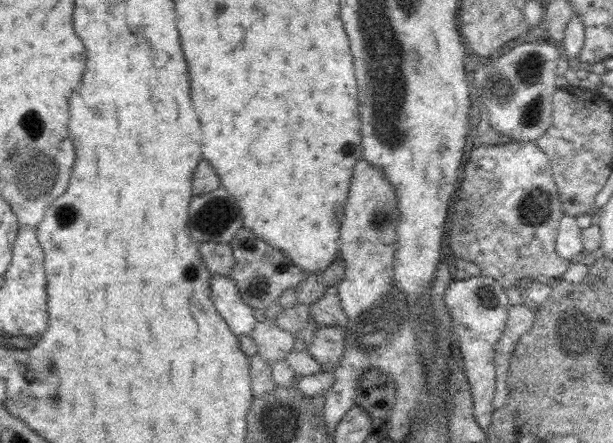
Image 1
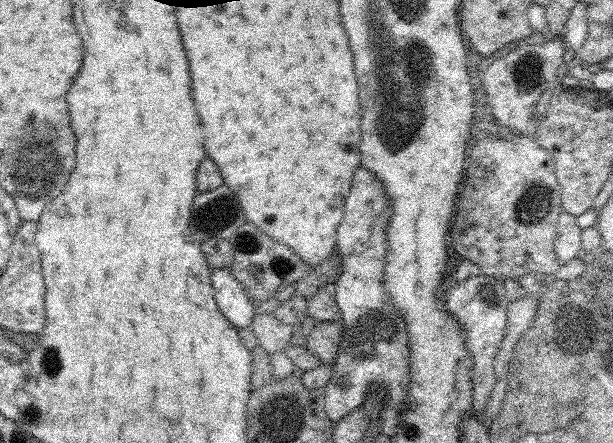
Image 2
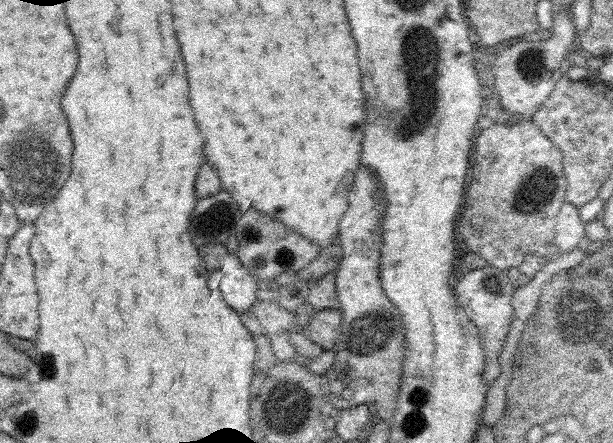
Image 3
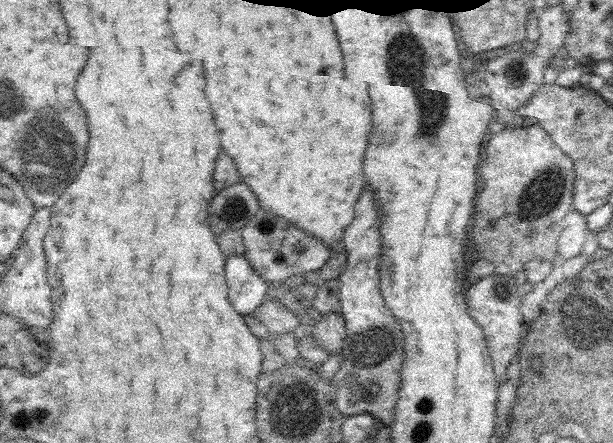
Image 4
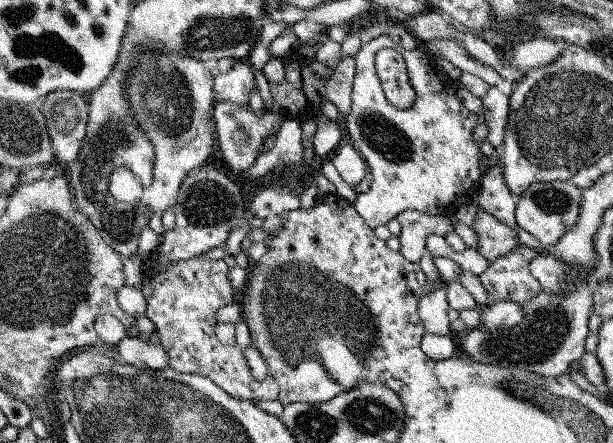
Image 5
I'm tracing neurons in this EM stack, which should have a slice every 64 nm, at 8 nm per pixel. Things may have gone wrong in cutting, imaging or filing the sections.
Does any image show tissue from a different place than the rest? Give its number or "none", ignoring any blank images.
5

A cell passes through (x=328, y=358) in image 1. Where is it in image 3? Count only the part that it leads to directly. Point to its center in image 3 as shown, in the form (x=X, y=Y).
(x=326, y=327)

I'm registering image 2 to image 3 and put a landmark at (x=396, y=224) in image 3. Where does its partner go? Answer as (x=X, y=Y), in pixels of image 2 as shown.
(x=392, y=232)

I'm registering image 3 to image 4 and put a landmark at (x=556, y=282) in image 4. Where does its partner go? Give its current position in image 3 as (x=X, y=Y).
(x=549, y=273)

